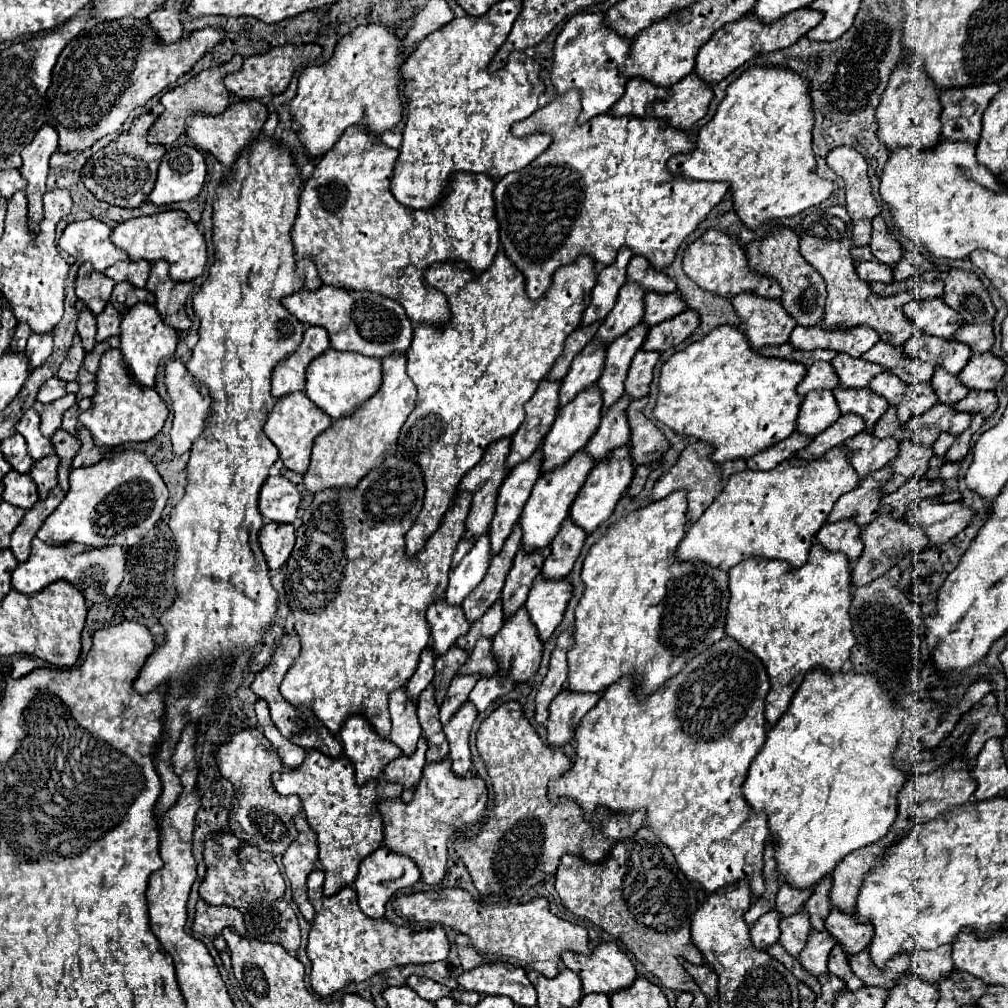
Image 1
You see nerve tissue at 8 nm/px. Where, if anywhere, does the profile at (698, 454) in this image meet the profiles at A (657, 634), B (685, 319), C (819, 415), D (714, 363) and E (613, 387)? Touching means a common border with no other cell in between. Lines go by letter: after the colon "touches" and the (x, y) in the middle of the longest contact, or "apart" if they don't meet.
A: touches (686, 498)
B: apart
C: apart
D: touches (710, 453)
E: apart

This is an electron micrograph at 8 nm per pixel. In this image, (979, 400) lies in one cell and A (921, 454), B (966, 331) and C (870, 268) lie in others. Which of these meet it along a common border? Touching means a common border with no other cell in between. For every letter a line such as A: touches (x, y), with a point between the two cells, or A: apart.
A: apart
B: apart
C: apart

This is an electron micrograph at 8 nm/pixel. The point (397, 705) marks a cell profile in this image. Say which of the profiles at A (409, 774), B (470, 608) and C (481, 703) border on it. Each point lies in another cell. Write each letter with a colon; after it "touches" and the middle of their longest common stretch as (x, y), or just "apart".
A: touches (414, 749)
B: apart
C: apart

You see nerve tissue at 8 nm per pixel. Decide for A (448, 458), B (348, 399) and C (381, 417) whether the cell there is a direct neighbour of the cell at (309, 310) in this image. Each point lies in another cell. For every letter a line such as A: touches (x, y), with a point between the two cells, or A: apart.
A: touches (411, 338)
B: touches (355, 352)
C: touches (392, 353)

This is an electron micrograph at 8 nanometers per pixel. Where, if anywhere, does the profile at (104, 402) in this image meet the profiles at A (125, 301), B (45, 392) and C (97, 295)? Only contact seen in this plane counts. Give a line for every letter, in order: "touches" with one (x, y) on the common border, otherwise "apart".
A: apart
B: apart
C: apart

